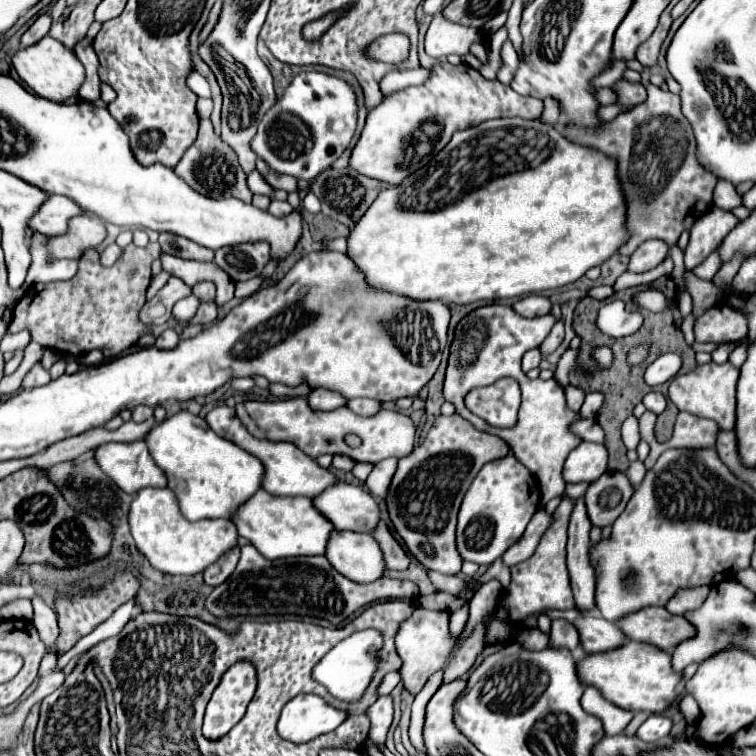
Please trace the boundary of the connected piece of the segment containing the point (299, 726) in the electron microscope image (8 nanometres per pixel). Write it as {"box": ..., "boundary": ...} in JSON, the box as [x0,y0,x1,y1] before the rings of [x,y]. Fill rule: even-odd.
{"box":[277,694,341,742],"boundary":[[[301,694],[283,706],[277,730],[289,742],[309,742],[315,736],[335,730],[341,724],[341,712],[325,704],[315,694]]]}

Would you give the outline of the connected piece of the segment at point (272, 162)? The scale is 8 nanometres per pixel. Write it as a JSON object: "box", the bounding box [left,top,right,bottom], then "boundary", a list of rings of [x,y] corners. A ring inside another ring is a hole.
{"box":[251,72,357,180],"boundary":[[[301,72],[261,120],[251,148],[275,172],[291,174],[299,180],[313,180],[349,148],[355,128],[357,94],[353,86],[333,74]]]}

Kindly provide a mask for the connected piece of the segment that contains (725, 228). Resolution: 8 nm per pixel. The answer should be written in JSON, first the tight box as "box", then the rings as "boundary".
{"box":[685,208,739,270],"boundary":[[[721,208],[707,210],[693,226],[691,226],[691,238],[685,248],[685,268],[693,270],[697,264],[701,264],[731,232],[731,226],[735,226],[739,220]]]}

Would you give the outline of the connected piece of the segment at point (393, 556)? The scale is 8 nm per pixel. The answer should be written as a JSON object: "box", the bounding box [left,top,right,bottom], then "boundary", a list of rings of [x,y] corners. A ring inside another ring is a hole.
{"box":[375,522,409,570],"boundary":[[[381,522],[375,530],[375,540],[379,542],[383,554],[385,554],[385,562],[389,570],[407,570],[409,568],[409,556],[407,552],[401,548],[401,544],[395,540],[395,536],[391,534],[391,530],[387,528],[385,522]]]}

